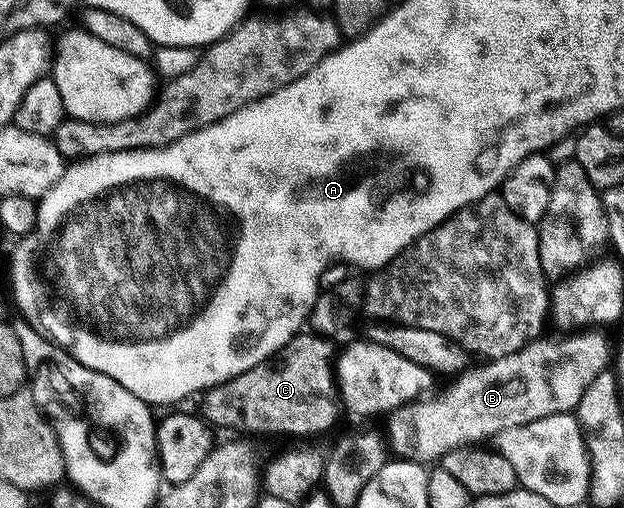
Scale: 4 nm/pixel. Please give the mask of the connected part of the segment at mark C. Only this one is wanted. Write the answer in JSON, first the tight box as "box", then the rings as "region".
{"box":[198,334,338,434],"region":[[[315,334],[304,335],[293,336],[288,345],[280,349],[270,362],[239,372],[236,376],[229,376],[220,384],[205,387],[198,400],[199,415],[224,434],[271,432],[278,429],[279,424],[292,428],[295,424],[305,426],[332,421],[338,414],[338,406],[334,401],[334,351],[332,352],[331,346],[328,345],[331,343],[325,337]]]}

